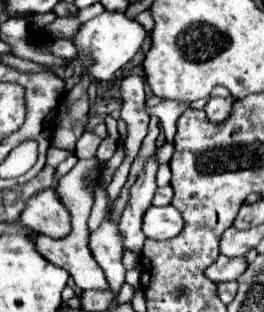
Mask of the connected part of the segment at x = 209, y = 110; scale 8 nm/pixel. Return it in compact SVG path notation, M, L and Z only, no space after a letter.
M210 98L204 112L208 120L212 120L212 124L224 124L224 120L228 120L228 114L232 112L232 104L234 98Z

